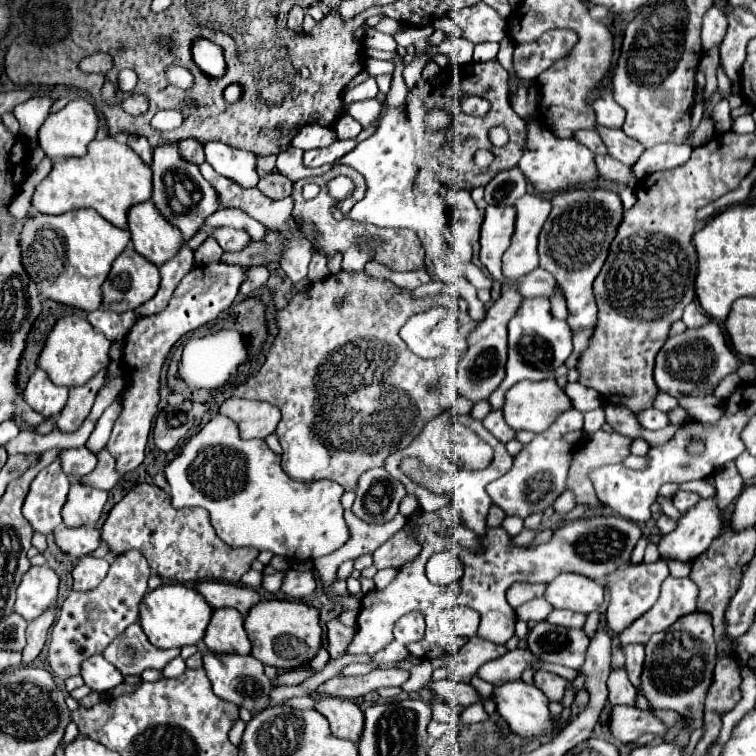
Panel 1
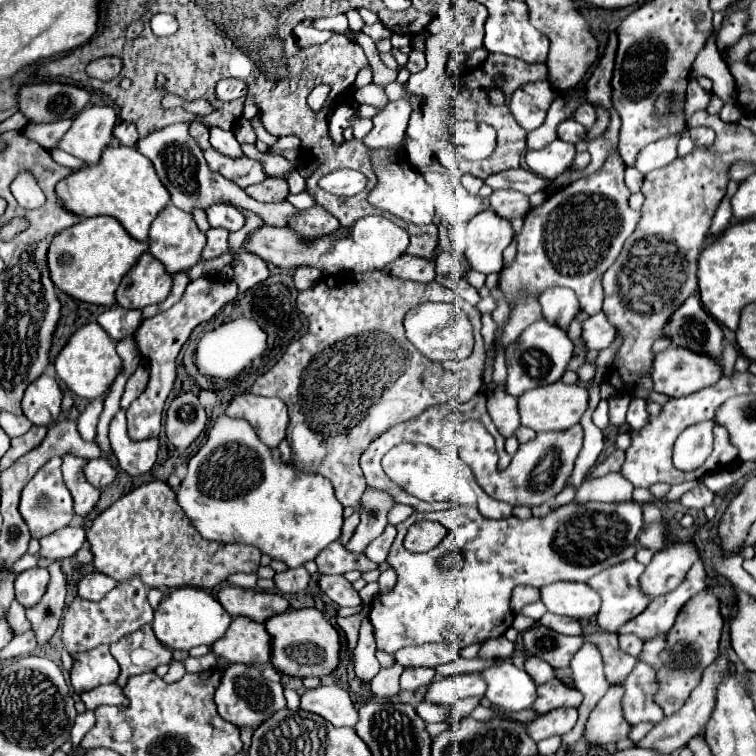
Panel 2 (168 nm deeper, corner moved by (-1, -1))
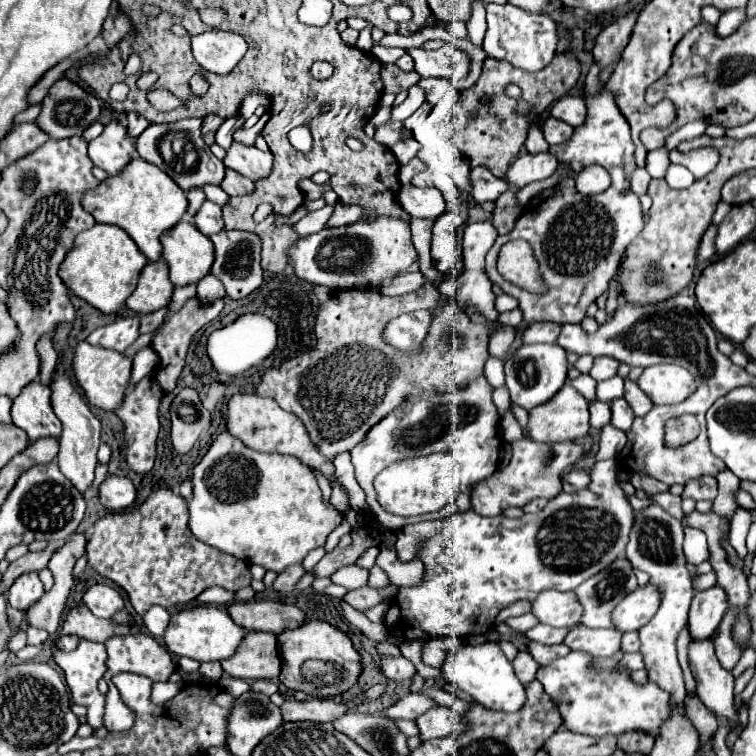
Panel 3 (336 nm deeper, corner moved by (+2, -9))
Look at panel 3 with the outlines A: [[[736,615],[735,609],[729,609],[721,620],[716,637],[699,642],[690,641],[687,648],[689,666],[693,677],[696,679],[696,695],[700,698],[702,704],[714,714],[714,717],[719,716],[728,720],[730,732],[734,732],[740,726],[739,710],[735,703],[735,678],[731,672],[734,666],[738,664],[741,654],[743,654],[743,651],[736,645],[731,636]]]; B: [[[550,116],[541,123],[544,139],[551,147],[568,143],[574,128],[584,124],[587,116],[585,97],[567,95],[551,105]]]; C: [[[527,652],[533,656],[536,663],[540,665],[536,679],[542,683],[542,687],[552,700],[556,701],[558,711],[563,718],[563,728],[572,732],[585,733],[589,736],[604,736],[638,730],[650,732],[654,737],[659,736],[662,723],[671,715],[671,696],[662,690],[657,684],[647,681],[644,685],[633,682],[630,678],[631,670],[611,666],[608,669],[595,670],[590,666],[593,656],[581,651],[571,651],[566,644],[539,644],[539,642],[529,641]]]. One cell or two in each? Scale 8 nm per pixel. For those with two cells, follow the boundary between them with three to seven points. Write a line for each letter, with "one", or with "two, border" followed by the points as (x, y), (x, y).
A: two, border (712, 638), (714, 652), (719, 663), (730, 671)
B: two, border (551, 115), (563, 121), (574, 127)
C: two, border (571, 651), (547, 665), (540, 666)

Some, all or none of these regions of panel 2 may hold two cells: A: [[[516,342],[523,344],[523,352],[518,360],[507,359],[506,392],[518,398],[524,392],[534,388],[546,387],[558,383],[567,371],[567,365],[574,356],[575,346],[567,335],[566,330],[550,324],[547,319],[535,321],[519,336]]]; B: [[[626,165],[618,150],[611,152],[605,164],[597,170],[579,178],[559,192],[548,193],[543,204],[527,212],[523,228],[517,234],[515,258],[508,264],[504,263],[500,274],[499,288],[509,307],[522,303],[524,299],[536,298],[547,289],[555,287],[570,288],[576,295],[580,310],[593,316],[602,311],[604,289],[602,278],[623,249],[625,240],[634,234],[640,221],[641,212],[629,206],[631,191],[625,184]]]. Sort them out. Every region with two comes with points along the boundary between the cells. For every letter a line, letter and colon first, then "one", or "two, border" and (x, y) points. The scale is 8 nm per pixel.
A: one
B: one

